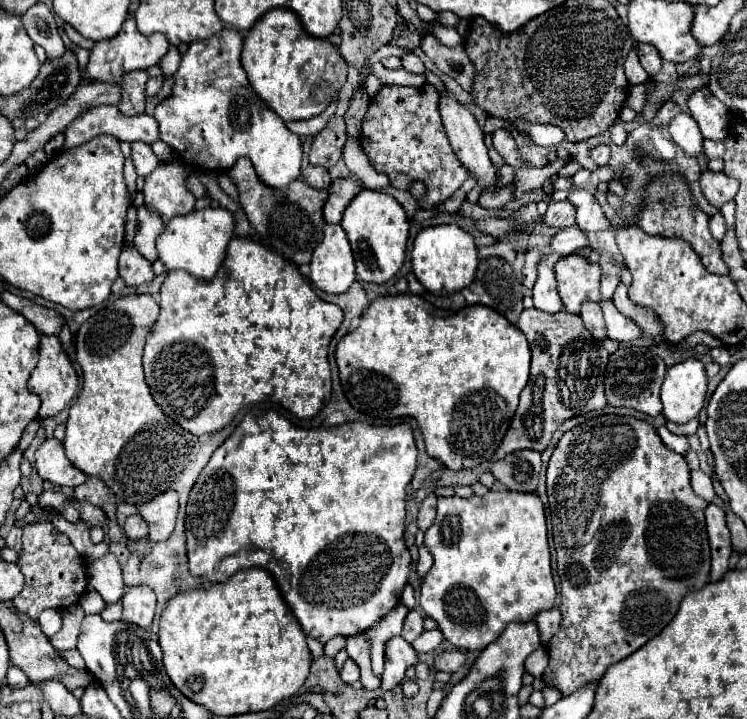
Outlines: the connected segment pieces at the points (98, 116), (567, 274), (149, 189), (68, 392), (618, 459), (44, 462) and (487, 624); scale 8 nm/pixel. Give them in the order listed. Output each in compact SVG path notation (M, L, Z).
M99 106L97 110L89 110L85 114L81 114L79 118L75 118L67 130L65 130L65 150L71 150L71 148L77 148L85 142L89 142L93 136L99 136L99 134L111 134L115 136L117 140L123 140L123 142L145 142L145 144L153 144L159 140L159 130L157 130L157 120L149 114L137 114L137 116L123 116L117 106Z
M569 254L555 264L557 274L557 290L565 304L565 310L579 312L581 304L587 300L599 302L599 282L601 282L601 266L597 262L589 262L583 254Z
M159 164L145 178L145 206L157 210L163 222L173 216L189 214L195 208L195 196L187 188L187 172L181 164Z
M41 334L41 344L39 344L39 362L35 366L35 370L31 372L29 378L29 390L41 396L41 410L39 410L39 418L47 418L47 416L55 416L59 414L73 398L77 392L77 372L67 356L67 352L63 350L59 338L45 338L45 334Z
M601 414L597 418L591 418L569 432L561 436L557 442L549 466L547 466L547 496L549 496L549 510L551 510L551 530L553 530L553 546L557 552L557 574L561 578L561 630L551 638L547 644L549 664L543 674L543 682L557 688L561 696L569 696L577 692L583 686L597 684L605 670L639 650L645 642L649 642L653 636L657 636L677 614L679 602L687 592L699 590L709 582L709 568L711 568L711 556L709 556L709 540L705 530L705 516L703 510L707 508L707 502L693 494L689 484L689 464L681 454L675 454L665 448L661 442L657 430L639 418L633 416L617 416L617 414Z
M47 438L39 450L35 452L35 458L37 458L37 472L43 480L51 480L53 484L59 484L59 486L79 486L83 482L87 482L87 474L81 472L79 468L75 468L65 452L63 452L63 444L55 438Z
M493 492L471 498L439 498L437 518L425 532L425 548L433 556L433 566L421 582L419 604L431 616L445 640L461 650L483 650L501 636L509 622L529 622L555 602L551 574L545 512L535 492Z

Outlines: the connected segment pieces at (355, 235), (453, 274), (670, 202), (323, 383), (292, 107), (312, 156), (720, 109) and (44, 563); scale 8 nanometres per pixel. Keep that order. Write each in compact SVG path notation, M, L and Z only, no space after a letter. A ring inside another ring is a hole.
M361 190L357 198L349 202L341 220L341 228L345 230L351 242L351 250L357 266L357 280L383 284L399 272L405 260L409 220L401 204L393 196L375 190Z
M439 224L423 228L415 240L411 250L411 264L417 280L433 294L453 294L471 284L479 258L473 236L459 228L457 224Z
M665 172L663 175L657 175L648 185L646 189L648 196L647 200L643 202L643 208L639 212L639 220L637 226L641 230L645 230L647 234L661 234L661 236L677 236L687 240L693 250L701 256L705 268L713 274L727 274L727 266L721 258L721 246L719 242L711 236L709 232L709 216L695 206L693 202L693 194L689 188L689 182L685 176L675 174L675 172ZM659 199L659 202L656 202Z
M233 238L229 242L229 250L227 256L221 264L221 268L215 274L215 280L197 280L195 276L191 276L185 270L171 270L161 286L159 292L159 318L153 324L147 342L145 342L145 352L143 352L143 368L145 368L145 380L151 388L151 396L155 398L155 402L159 404L159 408L171 416L181 428L185 428L187 432L201 436L201 434L213 434L217 430L221 430L223 426L227 426L235 414L253 402L263 402L263 400L273 400L277 404L281 404L285 410L289 410L291 414L295 414L297 418L311 418L315 416L327 402L331 396L331 370L329 370L328 350L329 342L333 338L333 334L337 332L337 328L341 326L343 314L339 306L333 306L329 302L323 302L311 288L311 284L303 278L303 274L299 272L297 266L293 266L291 262L285 262L285 258L281 258L279 254L271 252L269 248L265 248L263 244L249 240L249 238Z
M273 8L263 14L247 32L241 64L251 88L285 122L319 116L347 82L347 62L329 40L311 38L293 10Z
M331 116L327 126L313 138L309 150L309 162L323 168L335 166L343 154L345 142L347 142L347 132L345 132L343 118Z
M707 86L693 92L687 100L689 114L699 124L703 138L711 140L725 140L727 136L727 108L719 102L717 96L709 92Z
M37 520L23 526L23 554L19 558L19 568L25 576L25 586L13 598L13 604L33 620L37 620L43 610L59 610L77 604L87 588L87 568L81 554L49 520Z

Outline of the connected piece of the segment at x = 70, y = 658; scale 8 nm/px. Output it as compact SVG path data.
M63 650L59 654L61 654L61 658L65 658L65 662L69 666L75 666L77 669L85 668L85 662L83 662L83 658L81 658L81 654L77 650Z

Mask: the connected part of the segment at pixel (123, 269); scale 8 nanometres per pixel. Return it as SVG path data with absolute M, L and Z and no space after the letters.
M127 244L119 256L119 276L127 286L139 286L153 278L151 262L143 258L131 244Z

